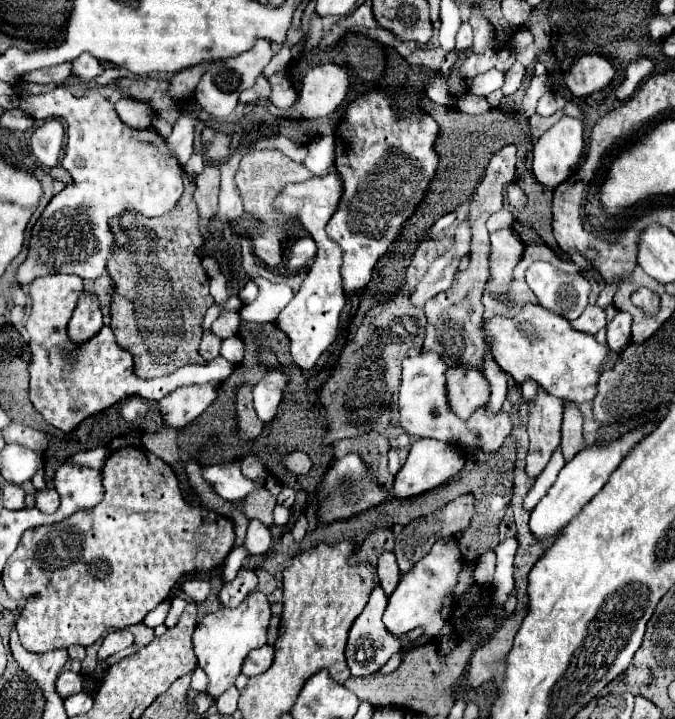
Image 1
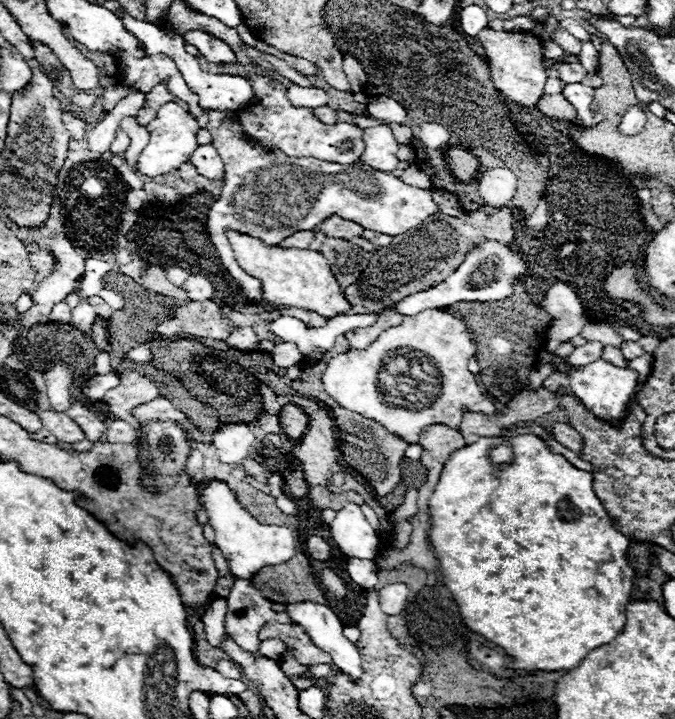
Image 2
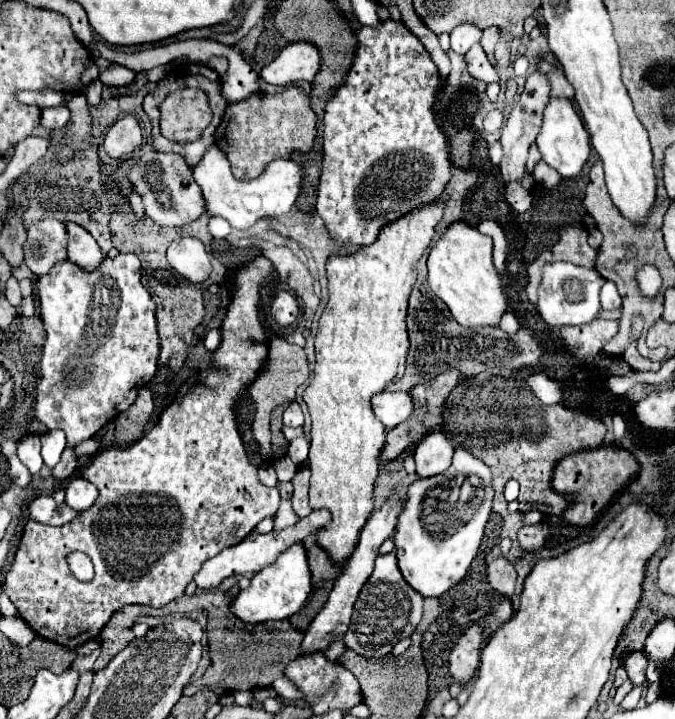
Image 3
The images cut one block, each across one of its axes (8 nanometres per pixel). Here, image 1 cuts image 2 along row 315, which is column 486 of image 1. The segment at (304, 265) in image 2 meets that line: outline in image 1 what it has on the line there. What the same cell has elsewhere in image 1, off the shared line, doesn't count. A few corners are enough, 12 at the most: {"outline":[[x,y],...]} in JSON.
{"outline":[[538,304],[482,324],[498,366],[590,402],[608,348]]}

